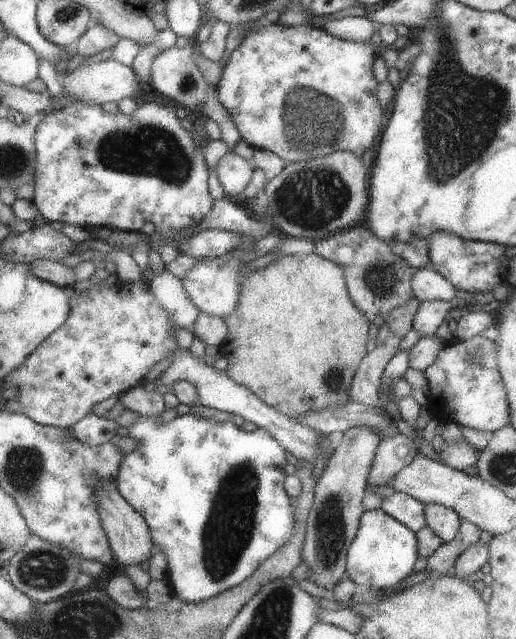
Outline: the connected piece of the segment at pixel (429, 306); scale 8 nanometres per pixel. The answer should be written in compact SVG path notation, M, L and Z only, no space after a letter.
M424 301L420 303L413 318L412 326L422 337L436 334L446 317L451 316L452 303L449 301Z

